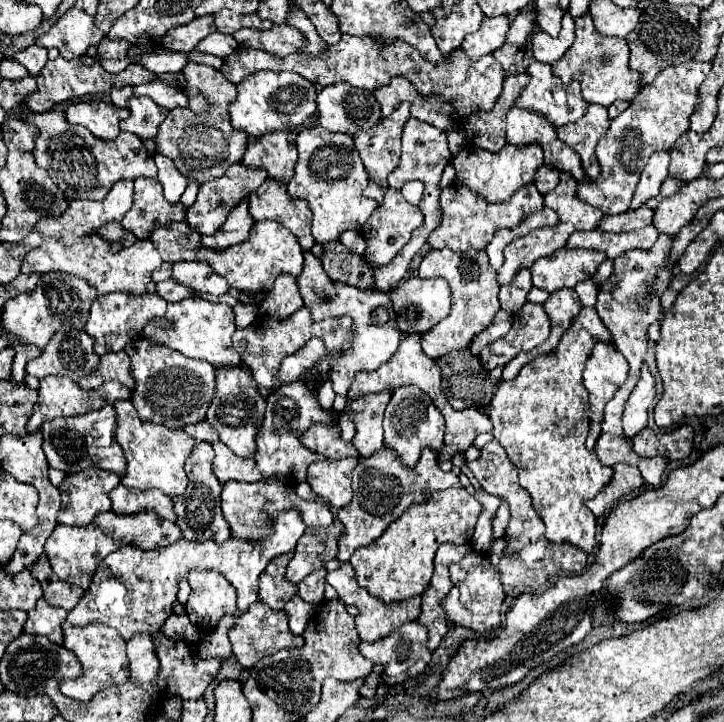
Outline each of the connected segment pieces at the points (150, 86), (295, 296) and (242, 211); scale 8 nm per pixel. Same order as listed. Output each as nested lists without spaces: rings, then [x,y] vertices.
[[[152,79],[152,81],[144,83],[144,85],[136,85],[134,95],[148,95],[164,109],[188,107],[187,96],[180,89],[174,89],[172,85],[164,83],[162,79]]]
[[[280,275],[274,283],[274,289],[260,303],[260,311],[268,315],[292,315],[304,305],[298,291],[298,279],[294,275]]]
[[[244,199],[236,207],[236,211],[232,211],[232,215],[228,215],[228,219],[226,219],[224,227],[220,227],[220,231],[216,231],[214,235],[202,237],[202,247],[224,249],[234,243],[240,243],[240,241],[248,239],[248,231],[252,225],[254,225],[254,219],[248,213],[248,199]]]

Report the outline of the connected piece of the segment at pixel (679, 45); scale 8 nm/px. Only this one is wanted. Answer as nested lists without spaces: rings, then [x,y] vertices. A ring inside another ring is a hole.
[[[656,3],[654,7],[648,7],[636,29],[626,37],[628,47],[630,47],[630,69],[640,75],[640,85],[652,83],[658,71],[670,65],[680,65],[684,61],[690,61],[700,45],[700,35],[698,35],[698,19],[700,19],[700,9],[696,5],[668,5]]]

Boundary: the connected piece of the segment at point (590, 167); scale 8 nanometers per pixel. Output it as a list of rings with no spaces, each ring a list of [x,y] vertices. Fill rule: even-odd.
[[[590,105],[582,119],[558,129],[560,139],[580,155],[584,173],[588,177],[600,175],[600,165],[596,163],[594,147],[596,147],[598,139],[604,135],[604,131],[608,131],[608,123],[610,123],[610,119],[606,115],[606,107]]]

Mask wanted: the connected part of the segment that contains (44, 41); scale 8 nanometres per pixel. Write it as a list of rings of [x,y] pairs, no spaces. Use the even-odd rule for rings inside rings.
[[[72,7],[48,33],[42,35],[42,39],[36,41],[36,45],[58,47],[60,55],[66,61],[72,61],[82,57],[90,45],[98,45],[102,37],[104,33],[94,25],[94,17],[80,7]]]

